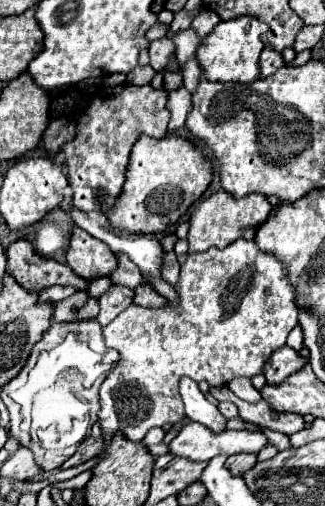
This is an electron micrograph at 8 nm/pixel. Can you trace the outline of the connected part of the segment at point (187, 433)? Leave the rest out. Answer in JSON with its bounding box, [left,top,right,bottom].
[170,422,268,460]

